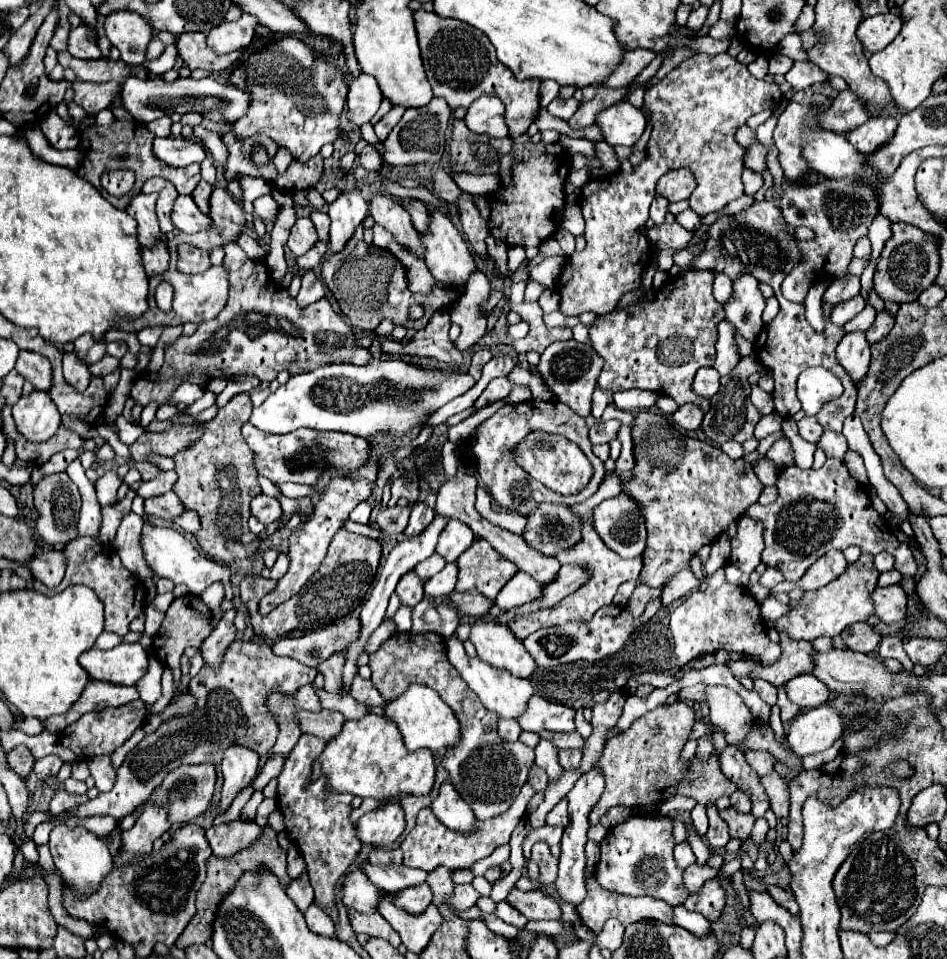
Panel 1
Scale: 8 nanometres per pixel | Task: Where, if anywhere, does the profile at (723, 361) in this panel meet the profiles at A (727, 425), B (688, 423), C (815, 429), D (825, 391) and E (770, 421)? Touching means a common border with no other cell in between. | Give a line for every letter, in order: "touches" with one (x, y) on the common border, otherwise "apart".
A: touches (731, 370)
B: apart
C: apart
D: apart
E: apart

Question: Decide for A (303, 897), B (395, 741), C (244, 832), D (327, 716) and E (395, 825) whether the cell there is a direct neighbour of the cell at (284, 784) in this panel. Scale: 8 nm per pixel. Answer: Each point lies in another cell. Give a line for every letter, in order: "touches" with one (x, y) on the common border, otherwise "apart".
A: touches (311, 887)
B: touches (325, 776)
C: apart
D: touches (314, 735)
E: touches (356, 834)

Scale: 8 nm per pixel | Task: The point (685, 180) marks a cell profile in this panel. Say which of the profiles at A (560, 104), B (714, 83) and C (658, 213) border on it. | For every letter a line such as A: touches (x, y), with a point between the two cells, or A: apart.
A: apart
B: touches (677, 168)
C: touches (663, 197)

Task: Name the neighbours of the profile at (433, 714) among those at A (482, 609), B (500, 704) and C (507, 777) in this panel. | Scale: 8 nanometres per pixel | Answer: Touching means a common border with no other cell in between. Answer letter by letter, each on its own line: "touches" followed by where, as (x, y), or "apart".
A: apart
B: apart
C: touches (441, 699)

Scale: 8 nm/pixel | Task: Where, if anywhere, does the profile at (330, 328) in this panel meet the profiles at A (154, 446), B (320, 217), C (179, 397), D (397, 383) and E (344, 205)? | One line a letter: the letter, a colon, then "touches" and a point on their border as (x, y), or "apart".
A: apart
B: apart
C: touches (189, 381)
D: touches (330, 363)
E: apart

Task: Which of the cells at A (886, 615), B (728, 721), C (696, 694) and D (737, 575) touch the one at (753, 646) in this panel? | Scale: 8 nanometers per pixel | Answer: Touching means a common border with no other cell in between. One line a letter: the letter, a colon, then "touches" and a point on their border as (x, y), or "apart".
A: apart
B: apart
C: apart
D: touches (731, 582)

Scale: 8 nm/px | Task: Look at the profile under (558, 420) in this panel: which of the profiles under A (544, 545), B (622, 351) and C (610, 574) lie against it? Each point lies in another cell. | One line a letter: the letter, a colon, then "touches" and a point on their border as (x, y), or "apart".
A: touches (550, 502)
B: apart
C: touches (590, 495)

